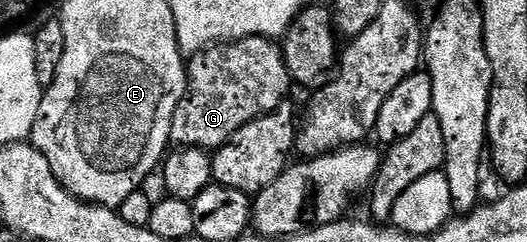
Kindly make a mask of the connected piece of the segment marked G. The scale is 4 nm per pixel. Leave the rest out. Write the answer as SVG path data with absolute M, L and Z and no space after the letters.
M264 35L216 43L190 56L187 63L187 98L179 107L171 143L180 148L218 149L249 121L277 110L293 88L282 46Z

